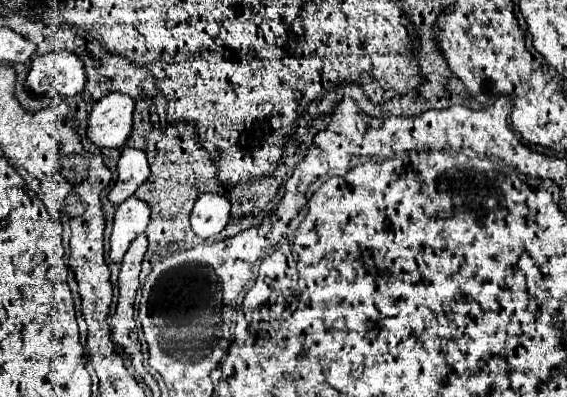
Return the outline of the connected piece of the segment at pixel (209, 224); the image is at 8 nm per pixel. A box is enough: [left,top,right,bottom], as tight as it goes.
[191,194,229,238]

